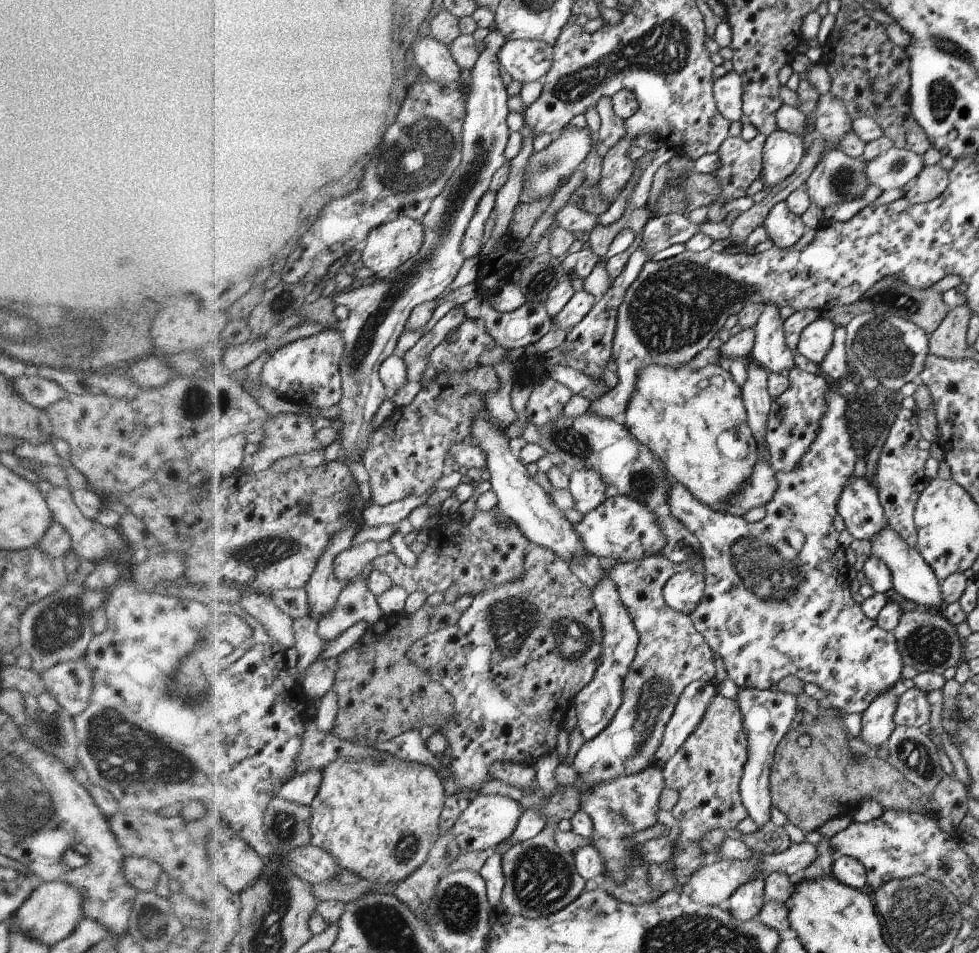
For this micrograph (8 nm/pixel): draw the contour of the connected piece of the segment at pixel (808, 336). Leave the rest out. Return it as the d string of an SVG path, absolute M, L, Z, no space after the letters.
M820 317L802 330L796 351L800 352L802 356L806 356L814 364L819 365L832 346L836 328L837 326L832 320Z

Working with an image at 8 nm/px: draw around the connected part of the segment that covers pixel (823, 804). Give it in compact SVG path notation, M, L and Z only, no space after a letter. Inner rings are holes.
M830 705L826 711L822 708L814 724L800 723L780 740L769 776L773 806L785 813L806 835L827 820L853 815L858 804L865 800L876 800L883 809L915 810L920 814L932 812L929 797L908 782L897 767L879 759L873 752L858 760L858 755L848 745L849 734L838 713L839 710ZM804 734L811 739L808 747L798 744L798 737Z

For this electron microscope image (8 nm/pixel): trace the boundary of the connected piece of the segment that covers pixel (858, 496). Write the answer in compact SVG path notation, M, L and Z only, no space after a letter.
M850 476L836 502L846 530L856 539L876 537L886 526L885 509L874 482L864 476Z

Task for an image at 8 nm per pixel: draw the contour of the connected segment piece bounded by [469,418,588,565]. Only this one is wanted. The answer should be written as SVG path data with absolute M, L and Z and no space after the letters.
M478 418L478 420L474 420L473 432L469 435L474 440L474 444L478 448L486 450L486 454L489 455L489 481L491 489L496 492L498 497L499 510L521 528L526 538L533 545L542 545L554 551L558 558L565 559L570 565L572 565L570 560L576 552L588 554L588 550L580 542L580 536L576 534L574 526L564 516L564 511L556 506L552 497L544 491L539 483L534 482L533 476L526 470L526 465L512 454L506 432L494 428L488 420Z

